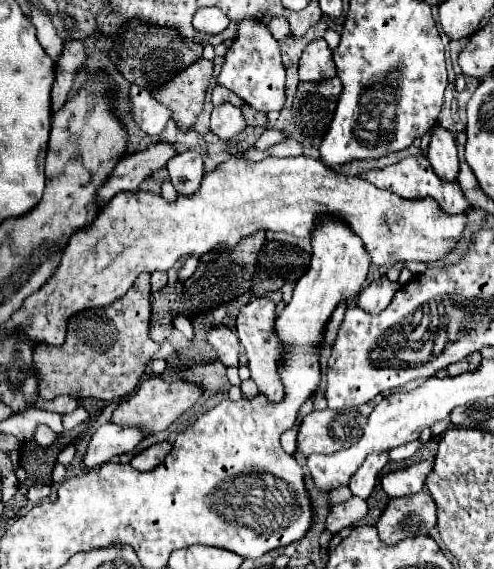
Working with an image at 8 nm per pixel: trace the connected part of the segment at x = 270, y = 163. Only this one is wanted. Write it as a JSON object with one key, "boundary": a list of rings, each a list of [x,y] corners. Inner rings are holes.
{"boundary":[[[298,156],[298,158],[264,158],[260,162],[250,160],[236,160],[230,158],[222,164],[218,164],[212,172],[206,172],[200,184],[200,190],[186,196],[178,194],[174,202],[168,202],[162,194],[156,192],[120,192],[108,206],[102,208],[102,212],[94,218],[92,226],[88,230],[80,230],[72,234],[68,246],[62,252],[62,260],[56,268],[56,272],[50,276],[50,280],[30,294],[24,300],[24,306],[16,312],[16,330],[24,330],[24,336],[36,346],[36,344],[48,344],[48,346],[60,346],[66,338],[66,322],[76,310],[86,310],[90,306],[106,306],[112,304],[116,298],[122,298],[122,294],[128,292],[132,282],[142,272],[156,272],[156,270],[168,270],[174,266],[174,262],[182,256],[194,254],[202,256],[204,252],[212,250],[218,244],[234,246],[242,238],[254,234],[256,230],[270,230],[270,232],[288,232],[292,236],[310,236],[312,228],[316,226],[316,220],[322,214],[336,214],[338,218],[344,218],[356,234],[364,240],[364,246],[370,254],[372,266],[392,266],[398,260],[416,260],[416,262],[436,262],[444,256],[448,256],[456,244],[462,238],[462,232],[468,224],[468,218],[464,212],[460,214],[446,214],[442,208],[438,208],[434,198],[402,198],[390,190],[376,188],[374,184],[360,180],[360,178],[348,178],[336,170],[326,168],[320,160]]]}

